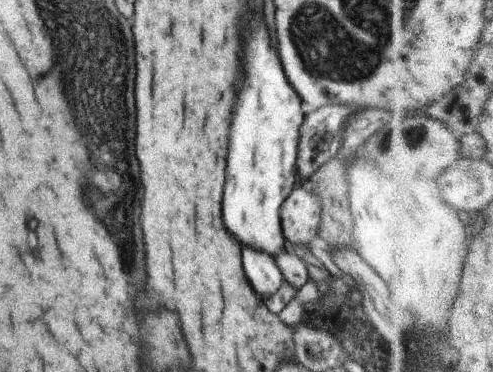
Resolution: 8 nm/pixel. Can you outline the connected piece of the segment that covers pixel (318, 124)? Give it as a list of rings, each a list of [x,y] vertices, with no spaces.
[[[325,105],[304,115],[304,120],[300,127],[298,156],[296,157],[296,172],[301,179],[309,179],[327,160],[339,156],[338,150],[342,144],[342,133],[346,119],[357,109],[359,108]]]

